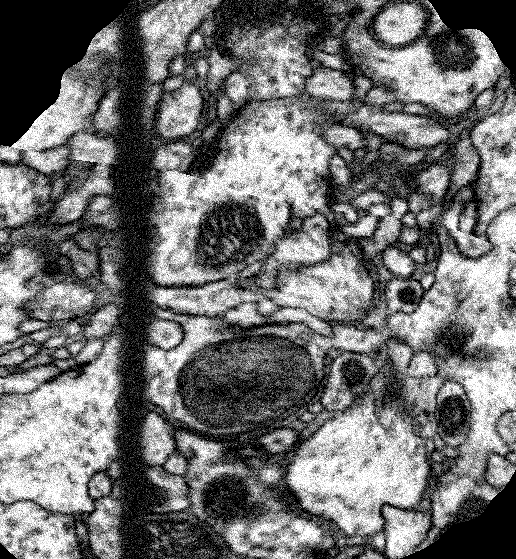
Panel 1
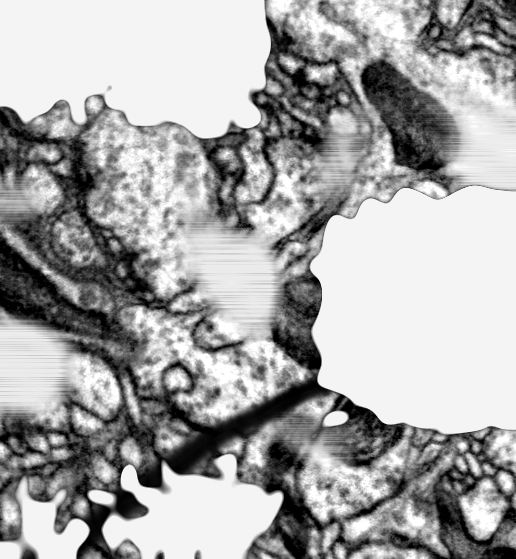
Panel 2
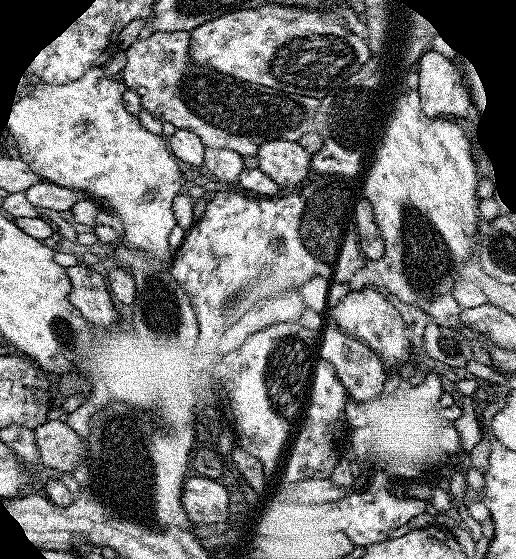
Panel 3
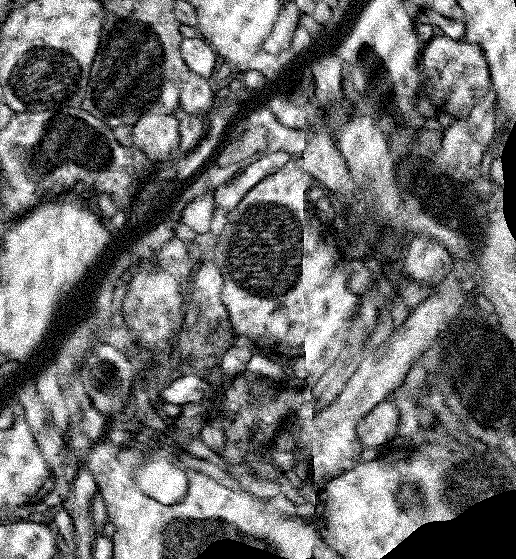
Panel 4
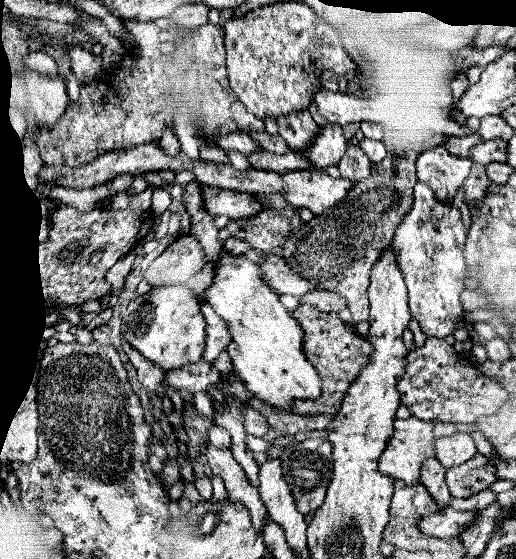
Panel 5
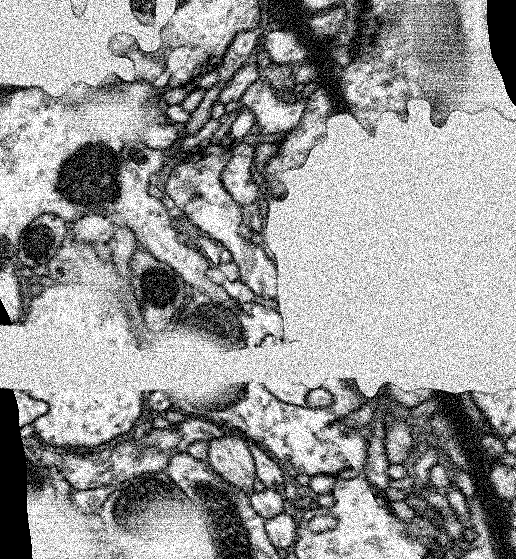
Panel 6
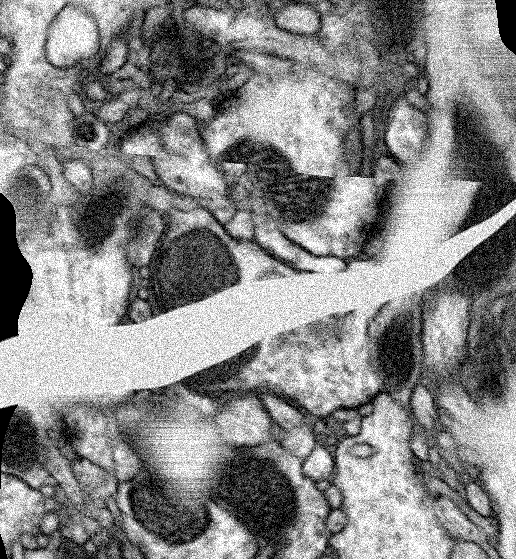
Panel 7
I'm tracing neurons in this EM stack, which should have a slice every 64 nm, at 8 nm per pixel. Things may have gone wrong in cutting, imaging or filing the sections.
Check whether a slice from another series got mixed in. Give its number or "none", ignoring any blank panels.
5

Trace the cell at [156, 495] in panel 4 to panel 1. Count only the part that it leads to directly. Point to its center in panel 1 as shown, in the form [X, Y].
[514, 231]

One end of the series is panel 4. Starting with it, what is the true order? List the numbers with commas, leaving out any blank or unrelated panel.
4, 3, 7, 1, 6, 2

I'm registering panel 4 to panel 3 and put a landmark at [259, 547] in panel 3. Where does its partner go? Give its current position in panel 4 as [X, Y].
[424, 375]

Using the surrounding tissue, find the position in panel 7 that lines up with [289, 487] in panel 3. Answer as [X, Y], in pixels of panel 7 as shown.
[294, 81]

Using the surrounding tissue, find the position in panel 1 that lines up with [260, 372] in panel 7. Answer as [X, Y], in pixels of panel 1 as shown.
[166, 387]

